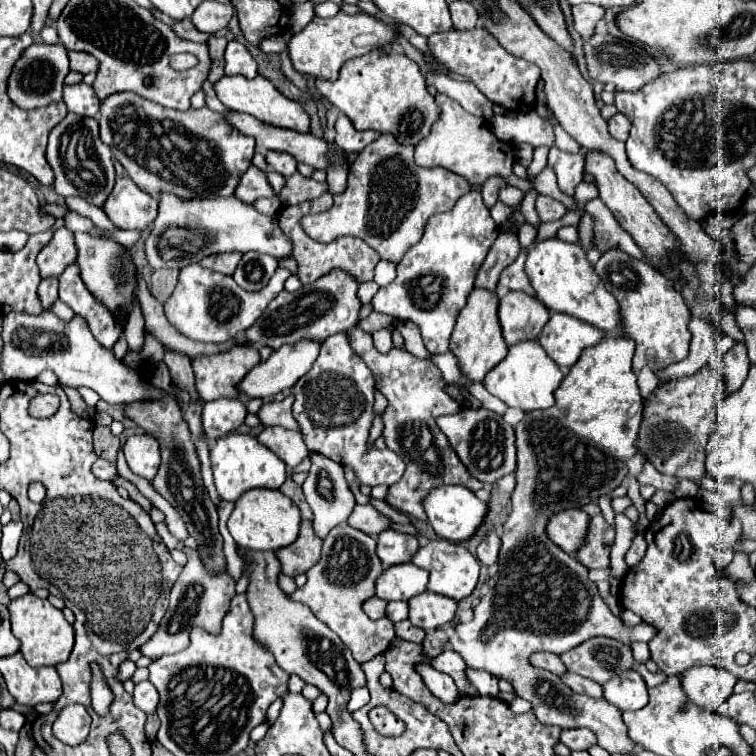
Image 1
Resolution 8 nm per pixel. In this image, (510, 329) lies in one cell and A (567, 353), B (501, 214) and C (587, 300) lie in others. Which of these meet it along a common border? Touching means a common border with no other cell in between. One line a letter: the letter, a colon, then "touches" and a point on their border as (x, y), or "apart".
A: touches (543, 326)
B: apart
C: touches (542, 303)

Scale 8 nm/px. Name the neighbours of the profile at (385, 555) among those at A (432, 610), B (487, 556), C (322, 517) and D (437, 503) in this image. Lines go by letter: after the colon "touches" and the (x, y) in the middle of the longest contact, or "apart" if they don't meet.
A: apart
B: apart
C: apart
D: apart

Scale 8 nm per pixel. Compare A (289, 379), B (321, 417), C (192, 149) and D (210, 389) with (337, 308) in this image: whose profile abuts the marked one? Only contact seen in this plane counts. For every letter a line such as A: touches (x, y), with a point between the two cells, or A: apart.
A: touches (297, 342)
B: touches (332, 335)
C: apart
D: touches (252, 343)

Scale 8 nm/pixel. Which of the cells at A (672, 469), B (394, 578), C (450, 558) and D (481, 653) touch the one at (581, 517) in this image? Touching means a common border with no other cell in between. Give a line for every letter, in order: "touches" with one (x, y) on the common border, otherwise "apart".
A: apart
B: apart
C: apart
D: touches (547, 534)

